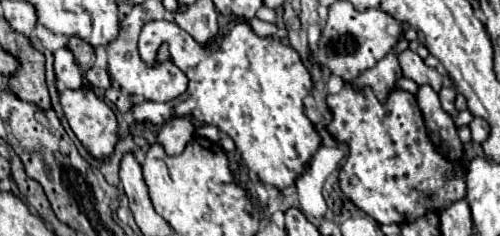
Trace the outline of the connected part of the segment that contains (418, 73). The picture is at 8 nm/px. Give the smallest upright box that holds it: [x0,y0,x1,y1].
[397,49,443,93]

